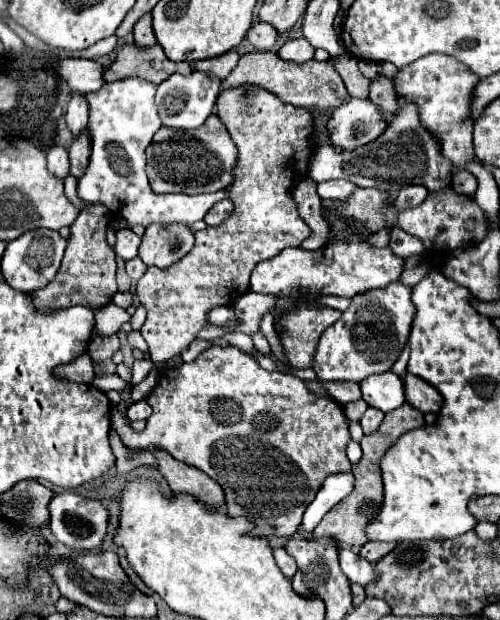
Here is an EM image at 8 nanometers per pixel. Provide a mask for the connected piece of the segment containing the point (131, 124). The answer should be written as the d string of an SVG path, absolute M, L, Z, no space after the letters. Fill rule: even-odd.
M138 77L106 83L102 89L86 95L90 103L90 135L92 155L90 163L78 179L78 197L86 203L104 203L114 215L128 221L128 227L140 223L144 227L152 223L186 223L204 219L210 207L228 197L228 191L214 195L184 195L183 193L152 193L146 177L144 149L150 145L152 135L162 127L156 105L156 85Z

